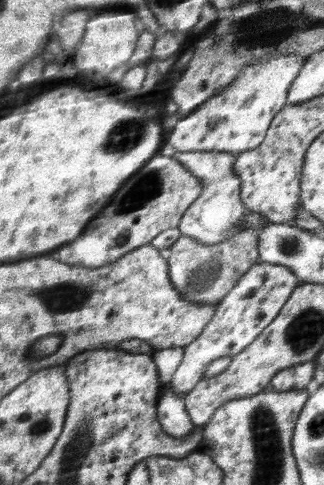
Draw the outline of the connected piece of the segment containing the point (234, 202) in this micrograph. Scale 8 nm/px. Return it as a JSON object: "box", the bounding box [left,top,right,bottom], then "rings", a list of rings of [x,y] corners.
{"box":[172,152,246,245],"rings":[[[188,152],[172,154],[172,157],[183,163],[185,167],[202,182],[202,193],[188,207],[182,220],[177,226],[182,235],[188,235],[198,239],[204,245],[222,243],[240,229],[246,208],[238,197],[240,179],[234,173],[234,155],[230,152]]]}

